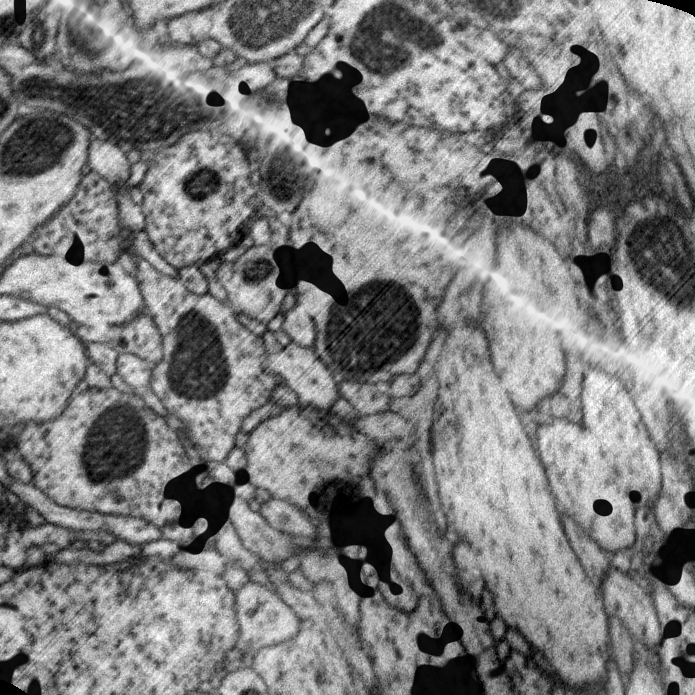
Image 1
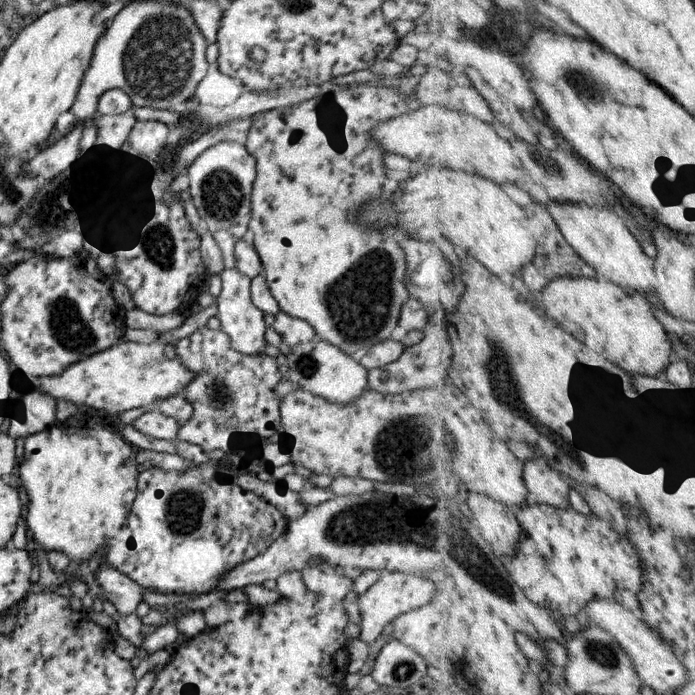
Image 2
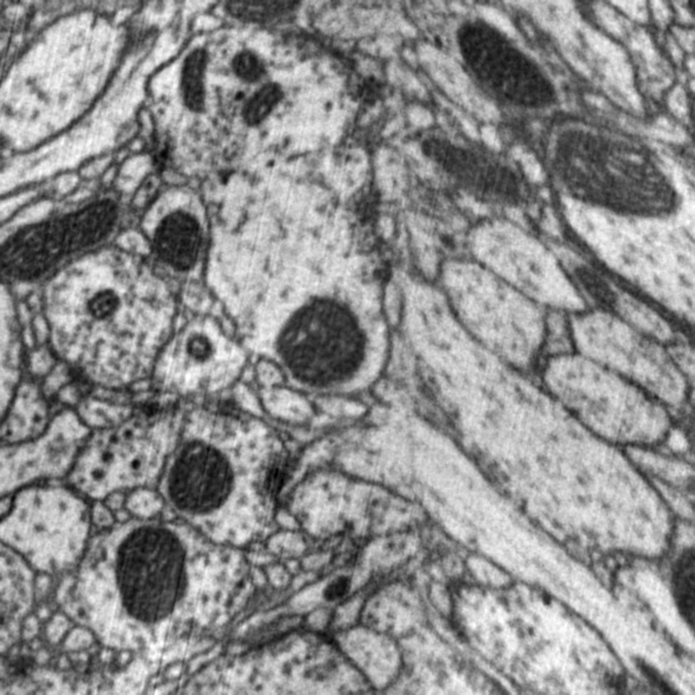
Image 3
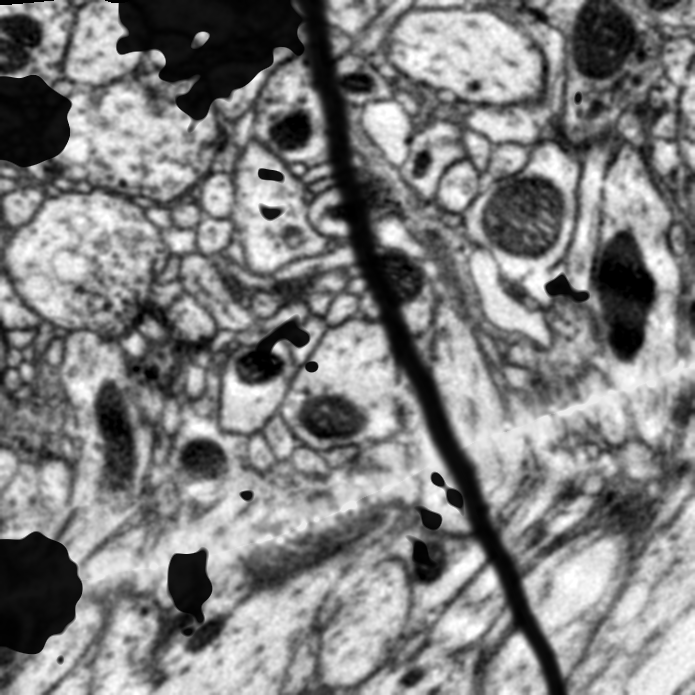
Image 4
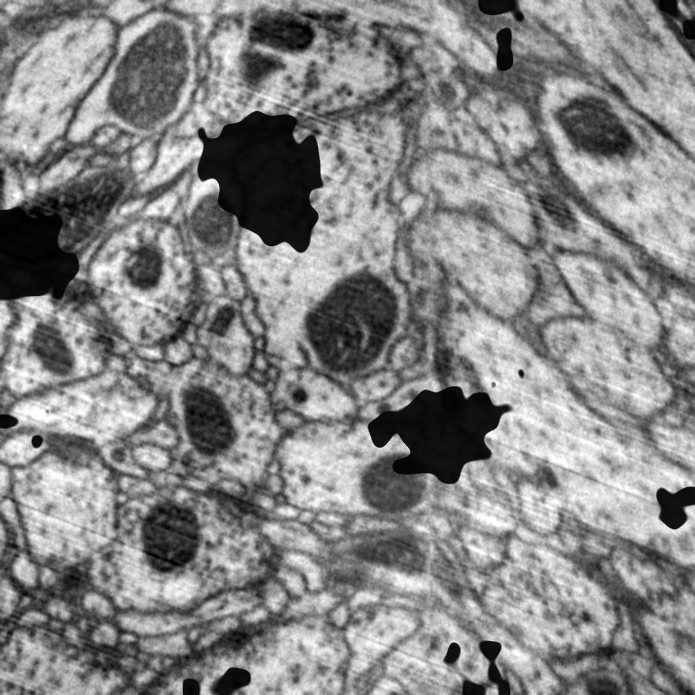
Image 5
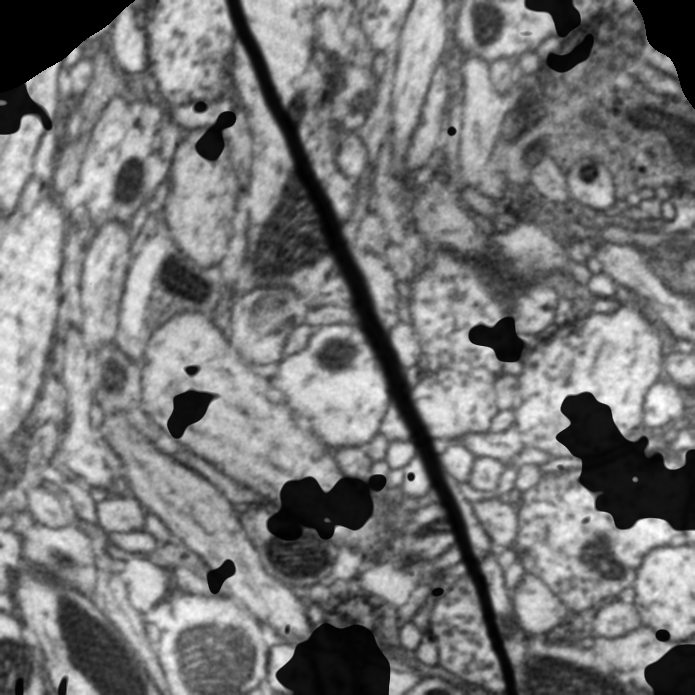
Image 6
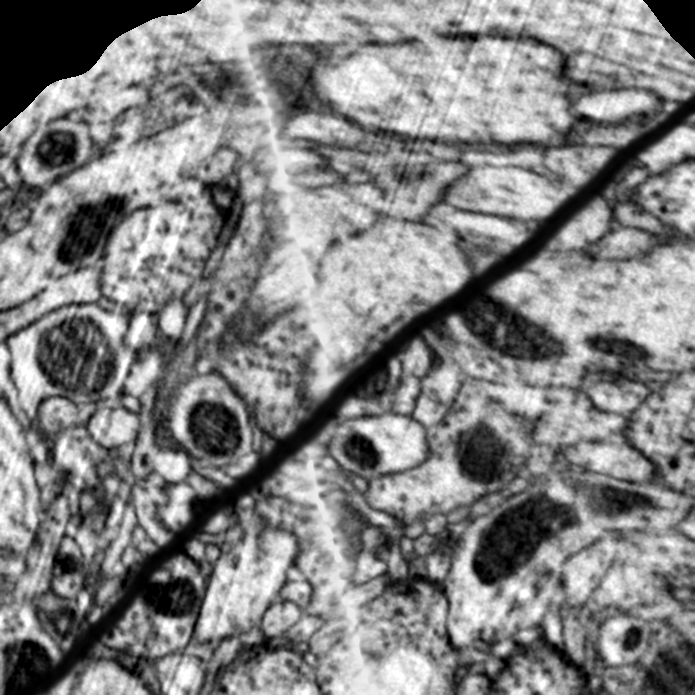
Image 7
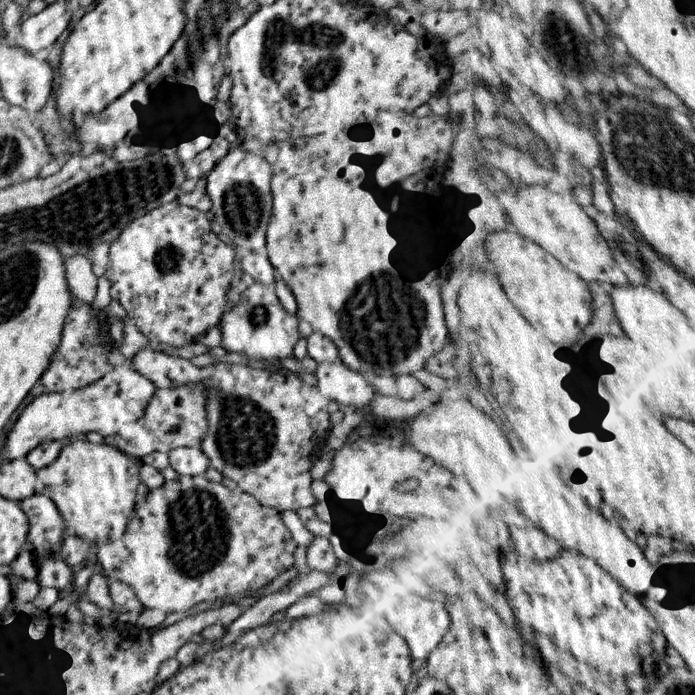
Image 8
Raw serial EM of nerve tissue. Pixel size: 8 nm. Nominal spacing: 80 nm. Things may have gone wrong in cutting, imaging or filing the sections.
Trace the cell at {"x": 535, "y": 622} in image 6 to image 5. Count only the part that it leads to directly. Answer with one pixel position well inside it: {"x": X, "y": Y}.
{"x": 19, "y": 449}

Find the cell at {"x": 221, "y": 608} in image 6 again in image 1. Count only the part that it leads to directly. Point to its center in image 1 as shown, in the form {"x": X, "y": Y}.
{"x": 271, "y": 18}

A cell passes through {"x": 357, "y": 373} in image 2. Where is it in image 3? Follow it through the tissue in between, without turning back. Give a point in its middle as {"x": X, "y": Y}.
{"x": 283, "y": 403}

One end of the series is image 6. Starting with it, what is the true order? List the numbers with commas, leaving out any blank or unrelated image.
6, 4, 7, 2, 5, 1, 8, 3

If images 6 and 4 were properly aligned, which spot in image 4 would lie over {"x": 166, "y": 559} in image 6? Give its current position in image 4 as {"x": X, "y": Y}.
{"x": 510, "y": 338}

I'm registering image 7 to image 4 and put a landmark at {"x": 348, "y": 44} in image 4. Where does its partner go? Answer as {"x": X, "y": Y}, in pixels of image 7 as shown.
{"x": 53, "y": 601}

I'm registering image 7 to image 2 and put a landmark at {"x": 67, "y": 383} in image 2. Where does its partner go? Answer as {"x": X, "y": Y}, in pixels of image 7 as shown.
{"x": 192, "y": 642}

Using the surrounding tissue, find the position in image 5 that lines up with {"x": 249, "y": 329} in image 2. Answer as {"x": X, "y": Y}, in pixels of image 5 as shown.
{"x": 240, "y": 360}

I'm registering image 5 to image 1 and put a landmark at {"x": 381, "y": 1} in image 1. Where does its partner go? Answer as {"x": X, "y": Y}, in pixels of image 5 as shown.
{"x": 239, "y": 21}

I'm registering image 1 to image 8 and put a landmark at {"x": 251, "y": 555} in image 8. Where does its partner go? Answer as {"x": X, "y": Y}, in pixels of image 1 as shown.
{"x": 155, "y": 485}

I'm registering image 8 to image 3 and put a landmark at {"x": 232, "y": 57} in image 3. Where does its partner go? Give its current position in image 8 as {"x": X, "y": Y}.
{"x": 308, "y": 23}

